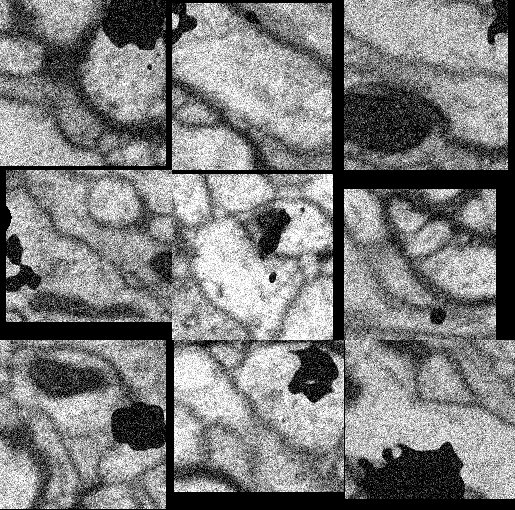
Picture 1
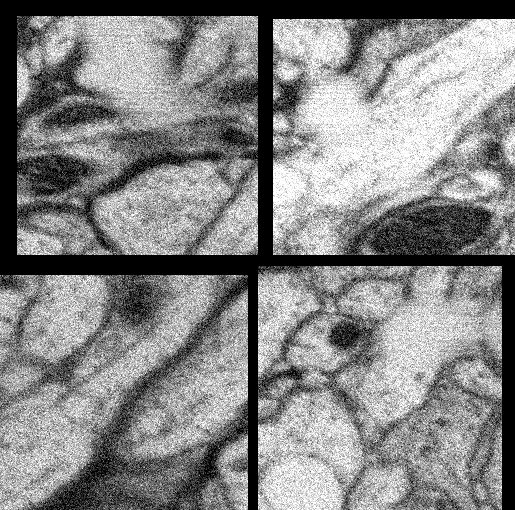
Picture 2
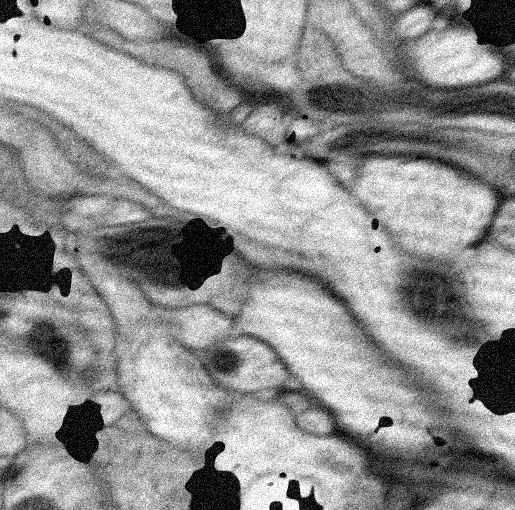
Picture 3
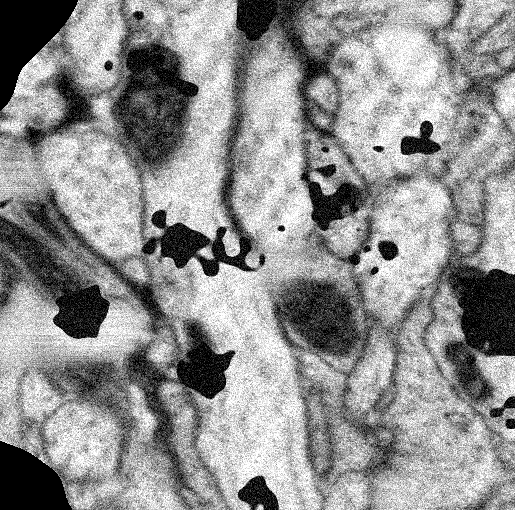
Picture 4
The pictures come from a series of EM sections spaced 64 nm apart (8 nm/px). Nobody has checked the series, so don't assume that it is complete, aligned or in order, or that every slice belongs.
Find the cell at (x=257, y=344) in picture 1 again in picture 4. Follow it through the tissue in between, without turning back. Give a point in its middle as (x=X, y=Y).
(x=91, y=181)

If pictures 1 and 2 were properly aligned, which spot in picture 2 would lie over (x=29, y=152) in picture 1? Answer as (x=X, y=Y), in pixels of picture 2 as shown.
(x=417, y=101)

